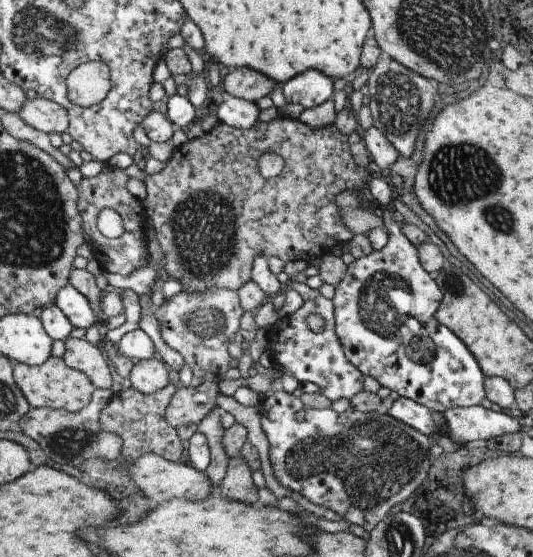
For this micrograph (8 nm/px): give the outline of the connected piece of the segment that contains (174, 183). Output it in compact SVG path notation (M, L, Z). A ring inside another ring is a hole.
M278 116L270 122L257 122L247 129L235 129L227 124L217 121L215 125L200 137L187 140L179 147L175 147L170 155L170 160L159 172L150 176L145 176L143 184L146 196L142 201L143 214L151 222L156 238L162 251L161 266L166 271L169 278L176 278L183 286L182 291L205 293L210 289L220 287L236 291L246 281L250 280L251 264L256 255L264 255L266 258L278 257L284 263L288 261L306 261L315 263L324 253L330 252L332 248L345 244L353 234L342 224L342 219L338 214L334 197L344 189L358 189L359 193L362 183L366 182L367 172L362 167L358 167L351 159L348 150L347 135L342 134L333 124L320 128L312 128L297 119L289 116ZM262 153L279 153L283 160L283 167L280 173L270 178L264 178L258 170L257 160Z

